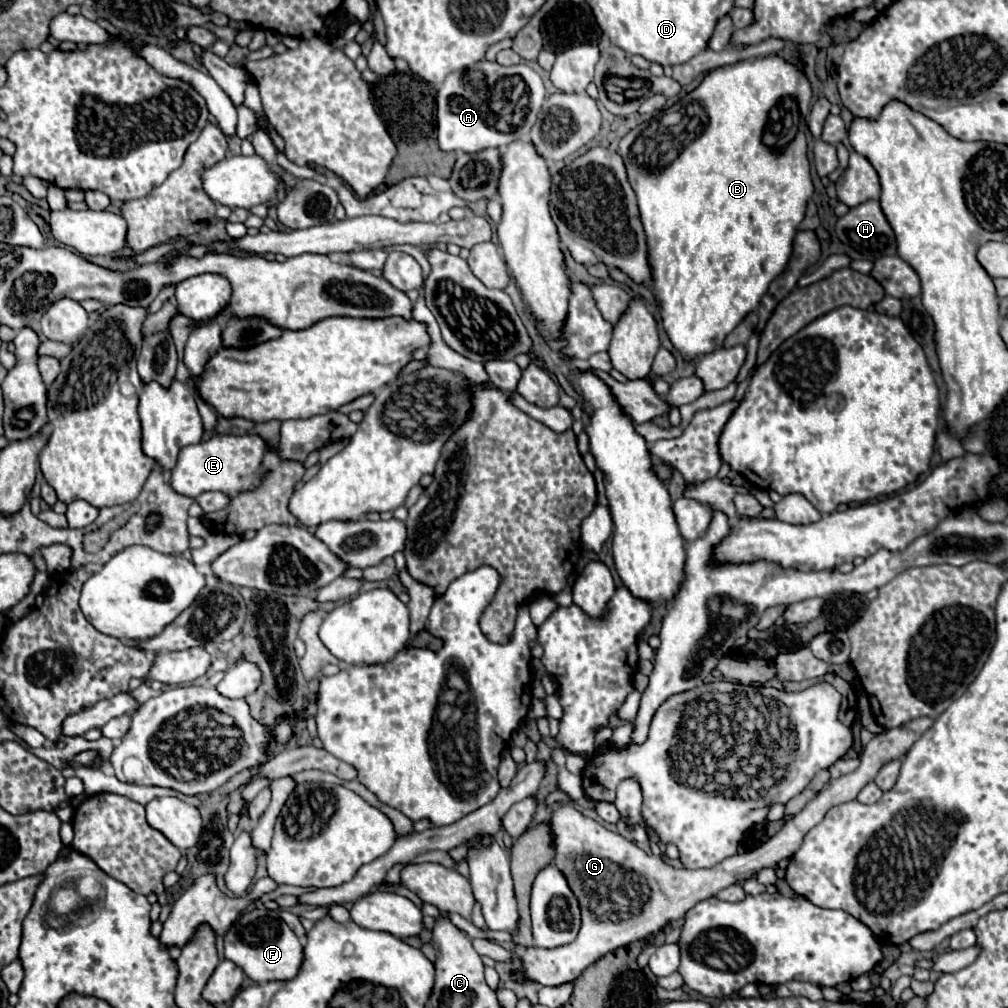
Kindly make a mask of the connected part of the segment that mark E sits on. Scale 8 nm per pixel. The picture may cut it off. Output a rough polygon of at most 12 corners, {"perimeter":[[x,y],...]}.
{"perimeter":[[216,434],[182,448],[170,484],[234,498],[266,476],[258,434]]}

